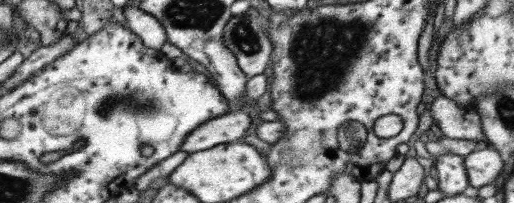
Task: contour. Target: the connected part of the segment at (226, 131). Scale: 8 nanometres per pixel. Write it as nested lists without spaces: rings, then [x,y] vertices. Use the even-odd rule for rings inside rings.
[[[243,109],[211,118],[191,130],[180,143],[182,152],[198,152],[212,146],[241,140],[242,134],[250,127],[250,117]]]

